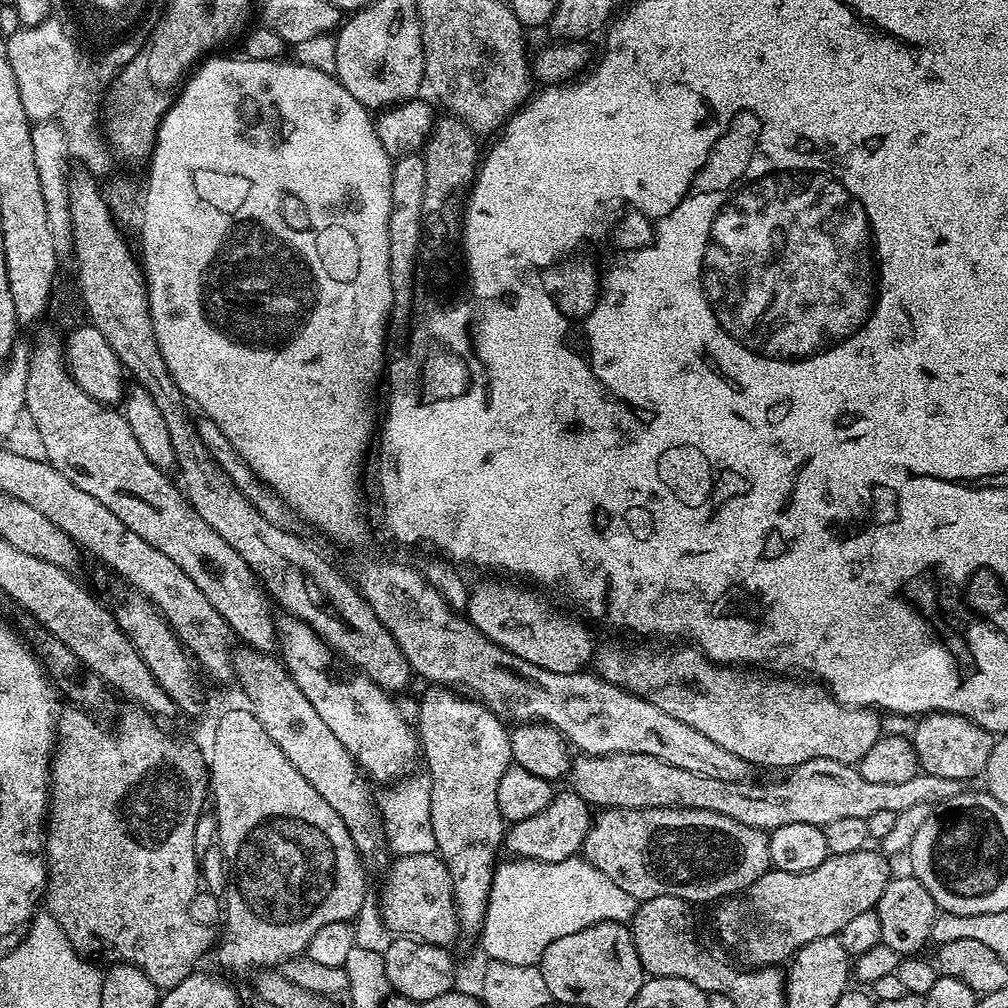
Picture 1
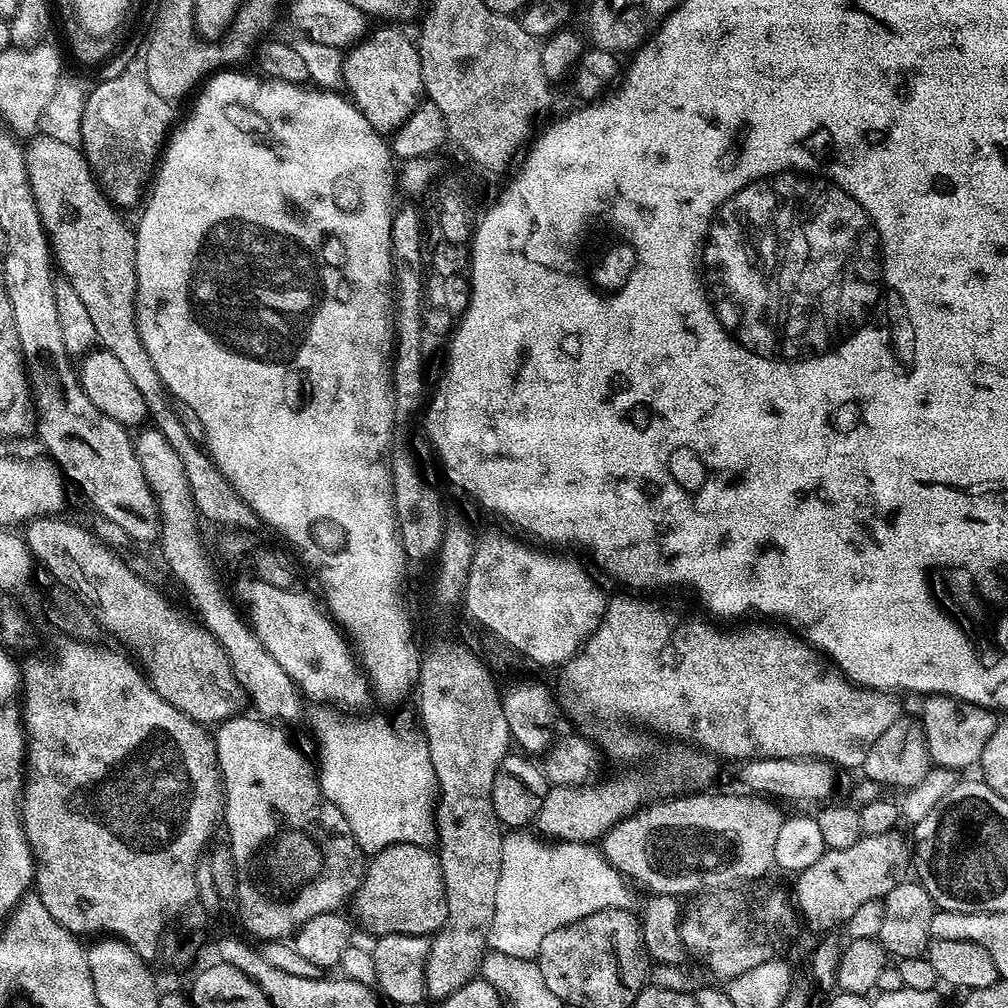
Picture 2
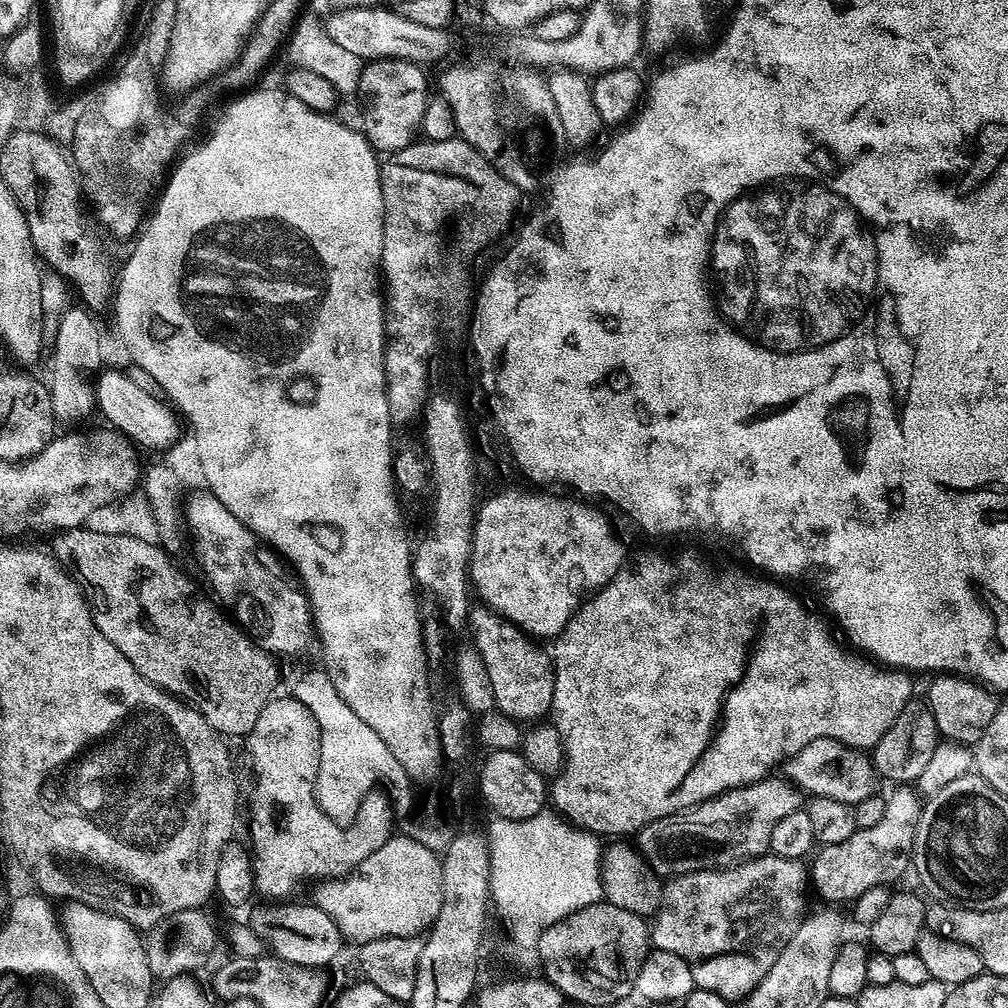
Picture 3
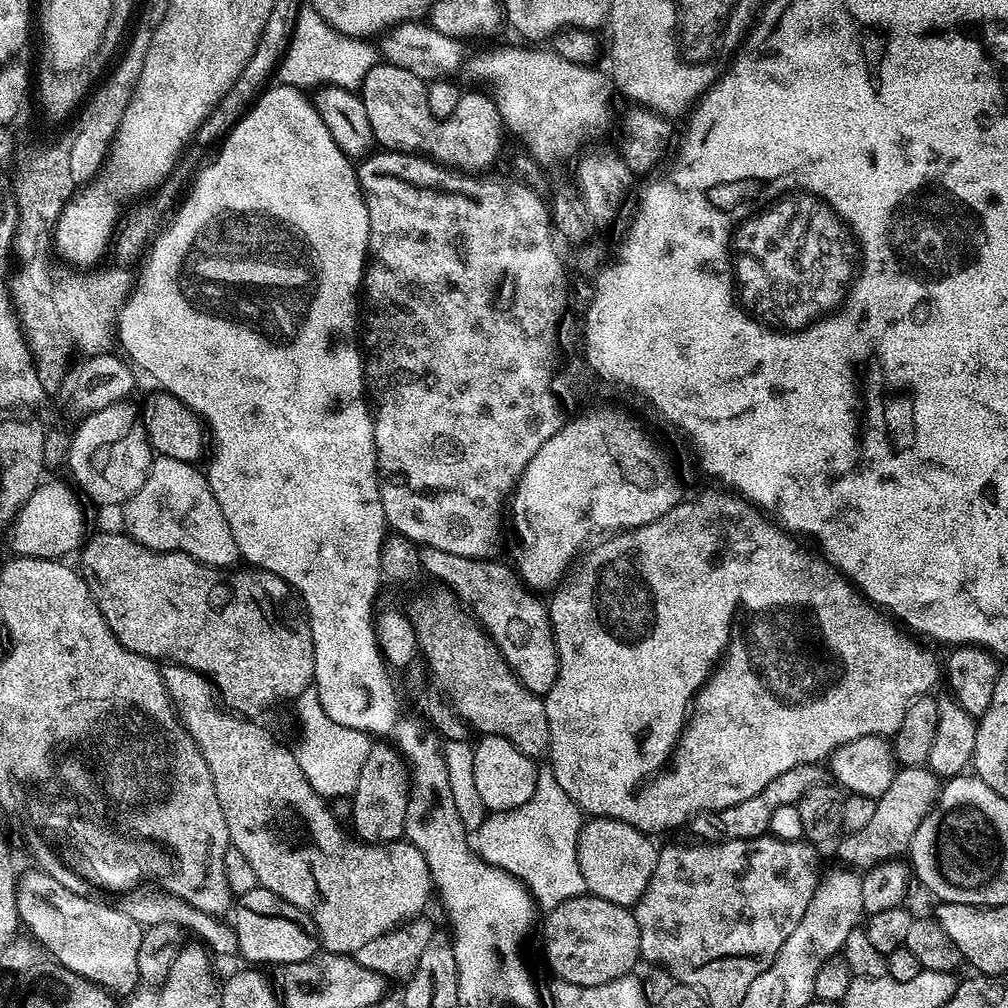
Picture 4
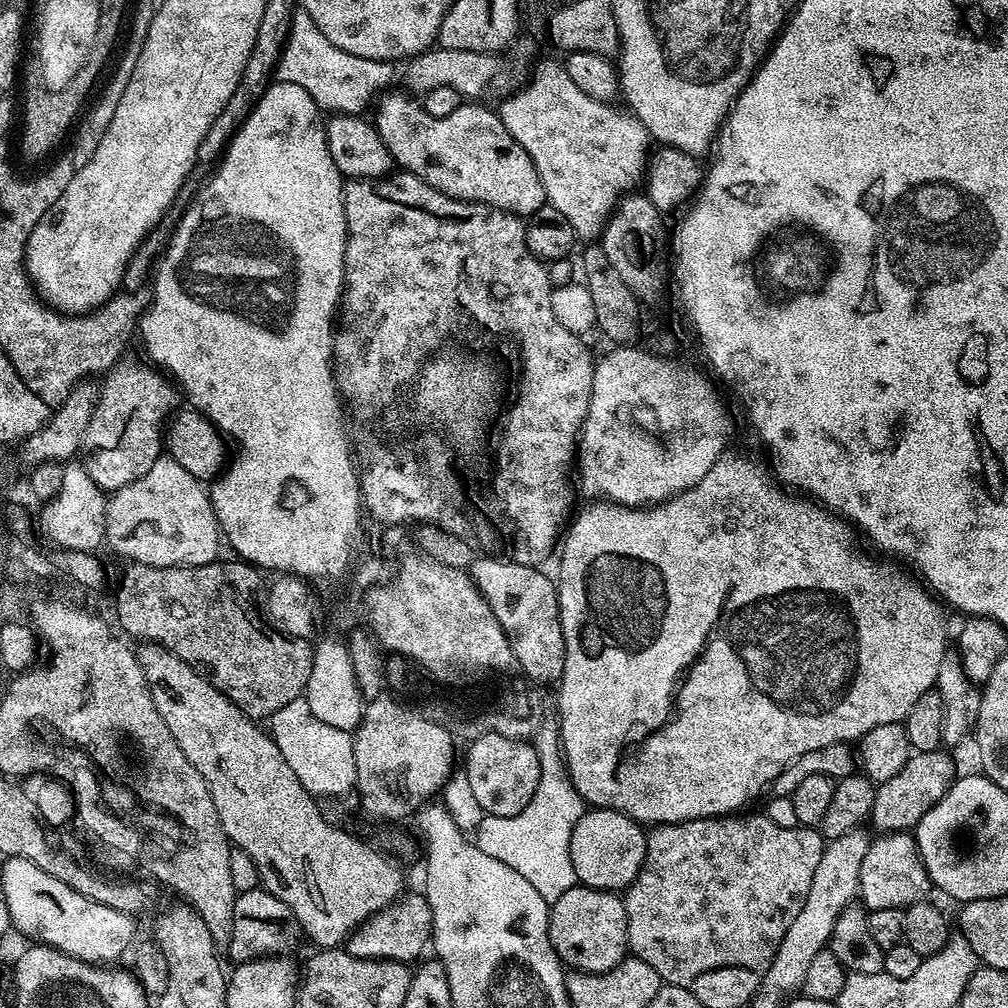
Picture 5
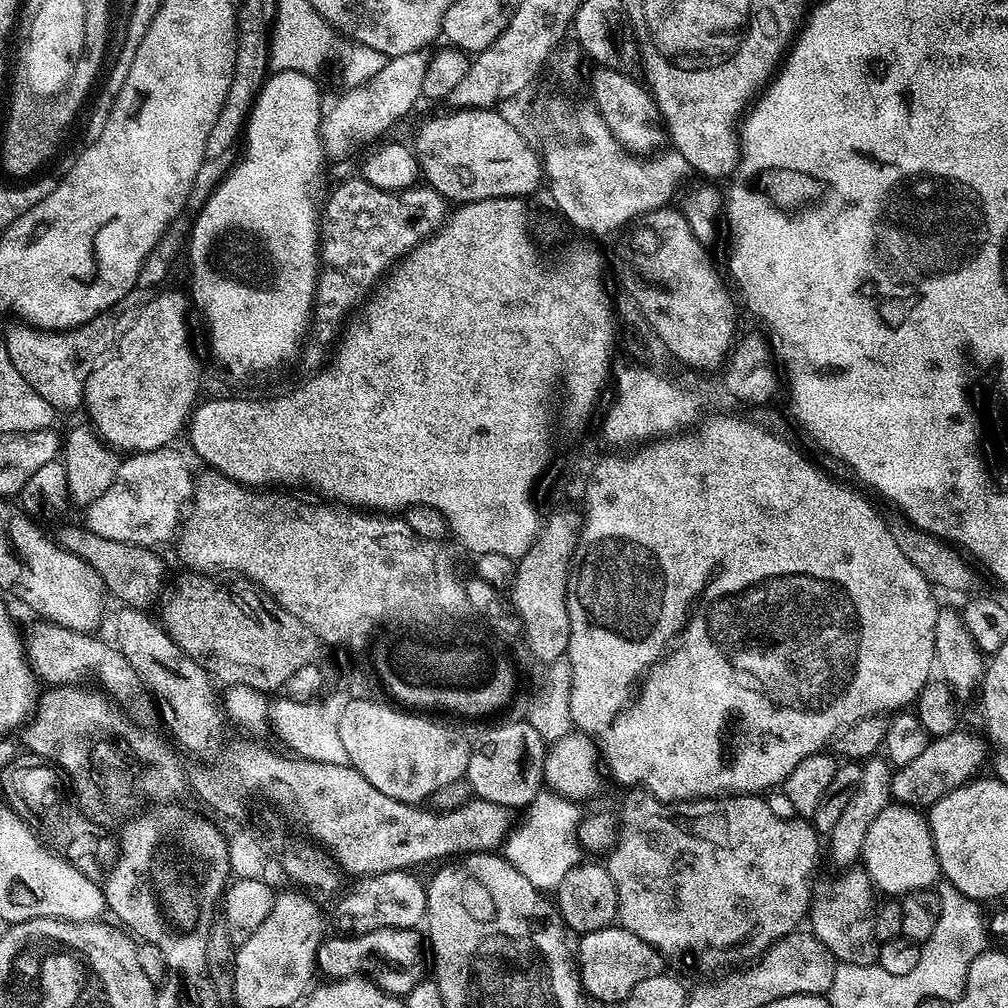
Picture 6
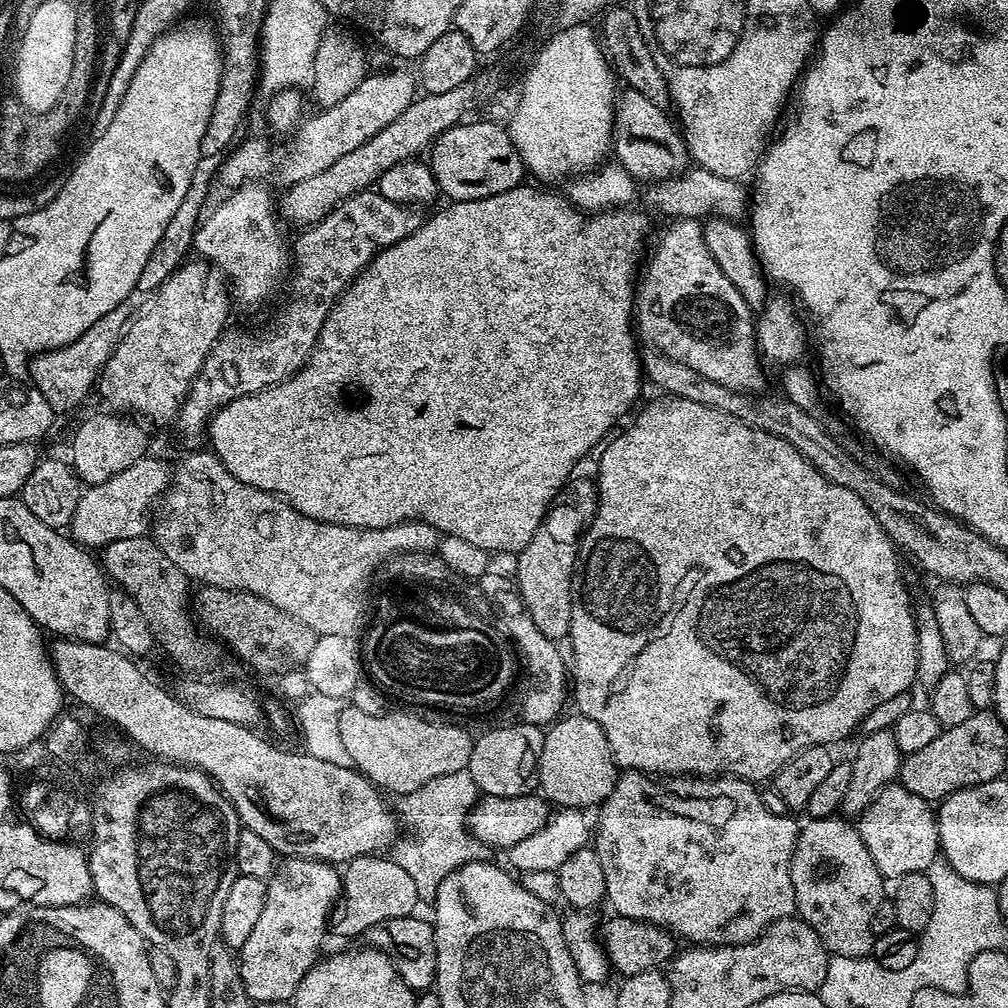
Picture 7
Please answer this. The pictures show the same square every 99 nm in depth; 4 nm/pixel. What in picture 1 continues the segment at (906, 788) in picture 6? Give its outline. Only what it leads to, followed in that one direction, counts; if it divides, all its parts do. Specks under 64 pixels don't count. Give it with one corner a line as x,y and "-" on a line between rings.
861,850
859,852
851,852
850,854
838,854
837,856
830,854
822,862
822,866
814,866
814,870
806,870
805,872
787,872
786,870
769,870
764,872
739,898
732,898
727,902
720,902
715,905
716,928
720,931
721,942
741,960
741,965
747,966
749,969
757,969
780,966
785,962
791,961
793,955
800,948
806,946
807,943
813,942
815,939
826,935
839,936
848,922
853,921
854,918
858,918
858,914
866,914
875,909
876,903
882,898
882,890
886,890
886,886
888,885
890,879
890,873
888,873
889,861
879,851
876,851
877,853
868,851

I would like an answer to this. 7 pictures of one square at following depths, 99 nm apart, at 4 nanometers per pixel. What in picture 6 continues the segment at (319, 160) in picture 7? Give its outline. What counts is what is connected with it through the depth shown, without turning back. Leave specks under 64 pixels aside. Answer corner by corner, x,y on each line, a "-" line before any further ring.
427,51
415,52
414,54
402,54
388,59
386,66
370,78
368,84
363,84
361,88
352,88
345,91
342,98
321,117
320,137
323,139
325,155
329,158
342,158
358,142
381,139
382,134
386,133
398,120
402,119
422,98
422,82
426,78
426,68
430,61

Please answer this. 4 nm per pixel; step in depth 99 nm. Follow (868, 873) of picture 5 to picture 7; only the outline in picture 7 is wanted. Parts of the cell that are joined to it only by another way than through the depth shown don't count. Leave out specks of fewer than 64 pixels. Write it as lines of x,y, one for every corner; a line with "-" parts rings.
898,782
887,784
876,795
874,802
870,802
870,806
859,817
858,827
866,850
870,850
870,858
874,858
874,866
878,866
878,870
885,878
899,878
915,872
927,873
929,866
938,859
940,835
933,805
929,801
918,798
918,794
906,790

